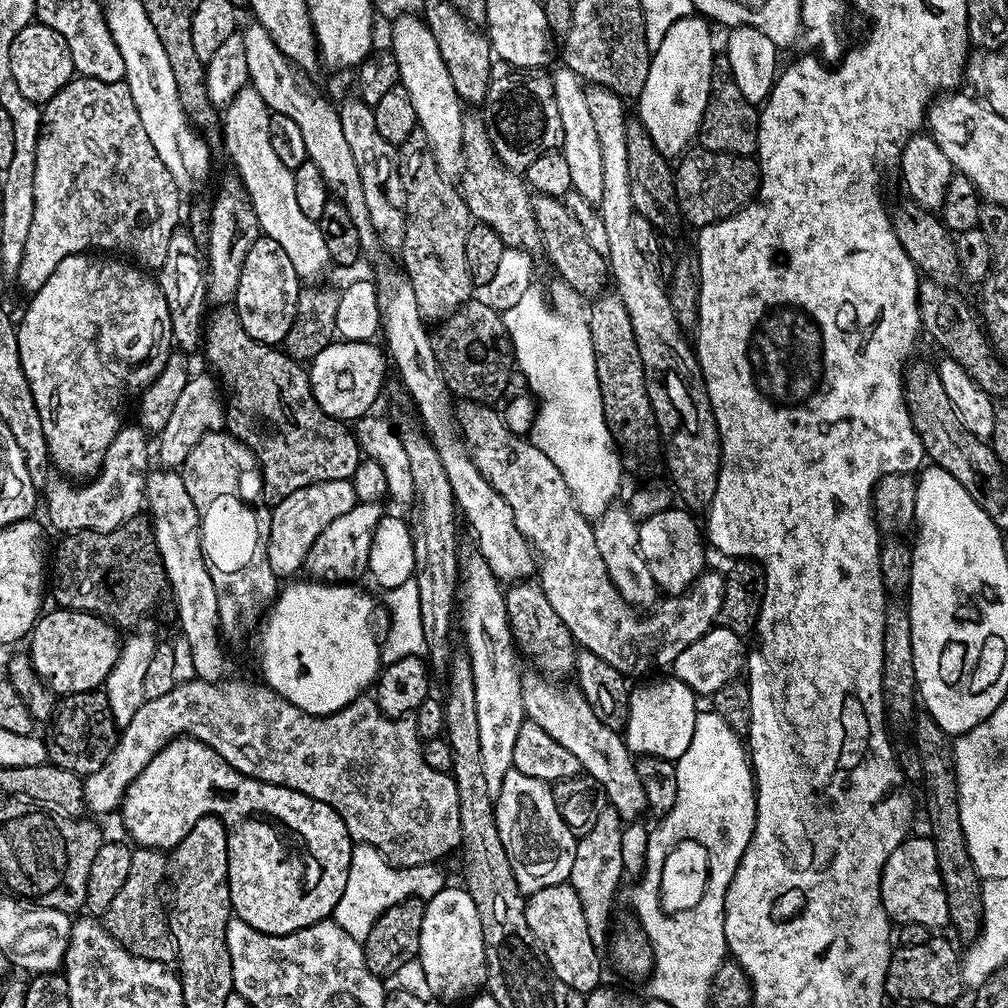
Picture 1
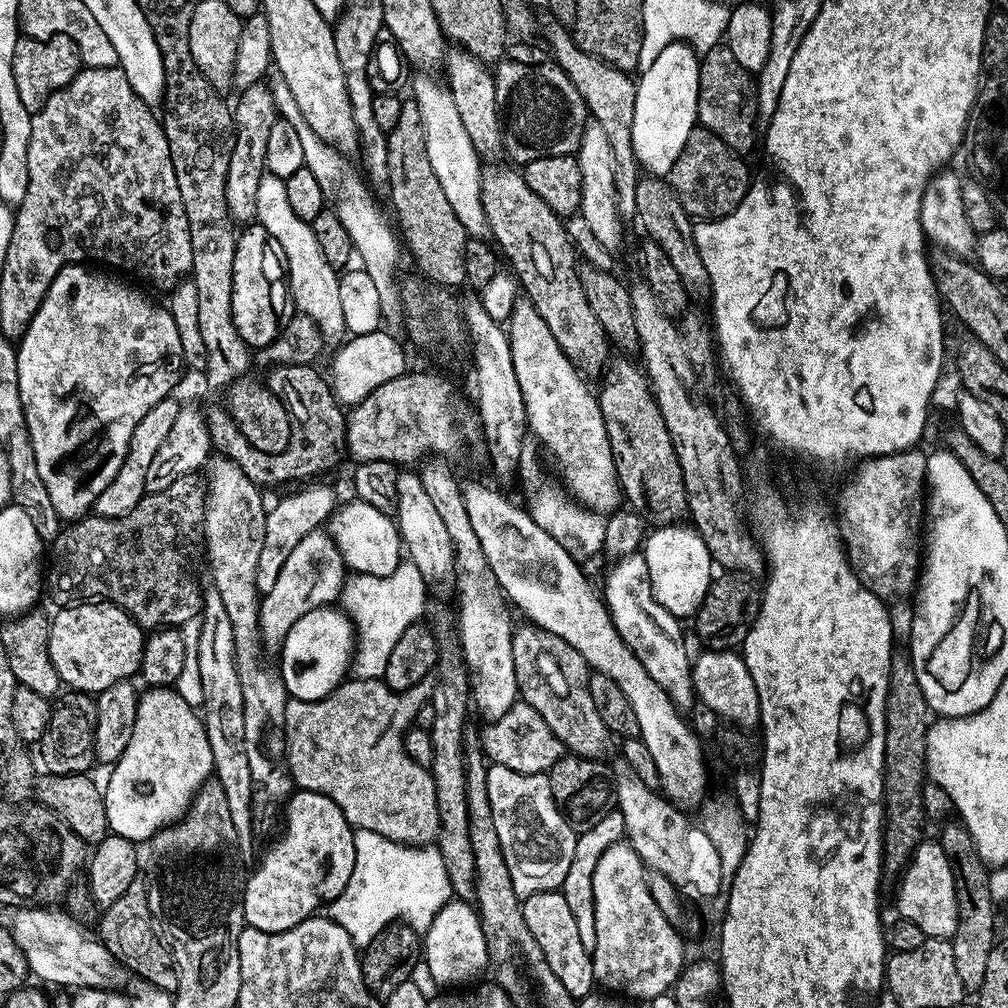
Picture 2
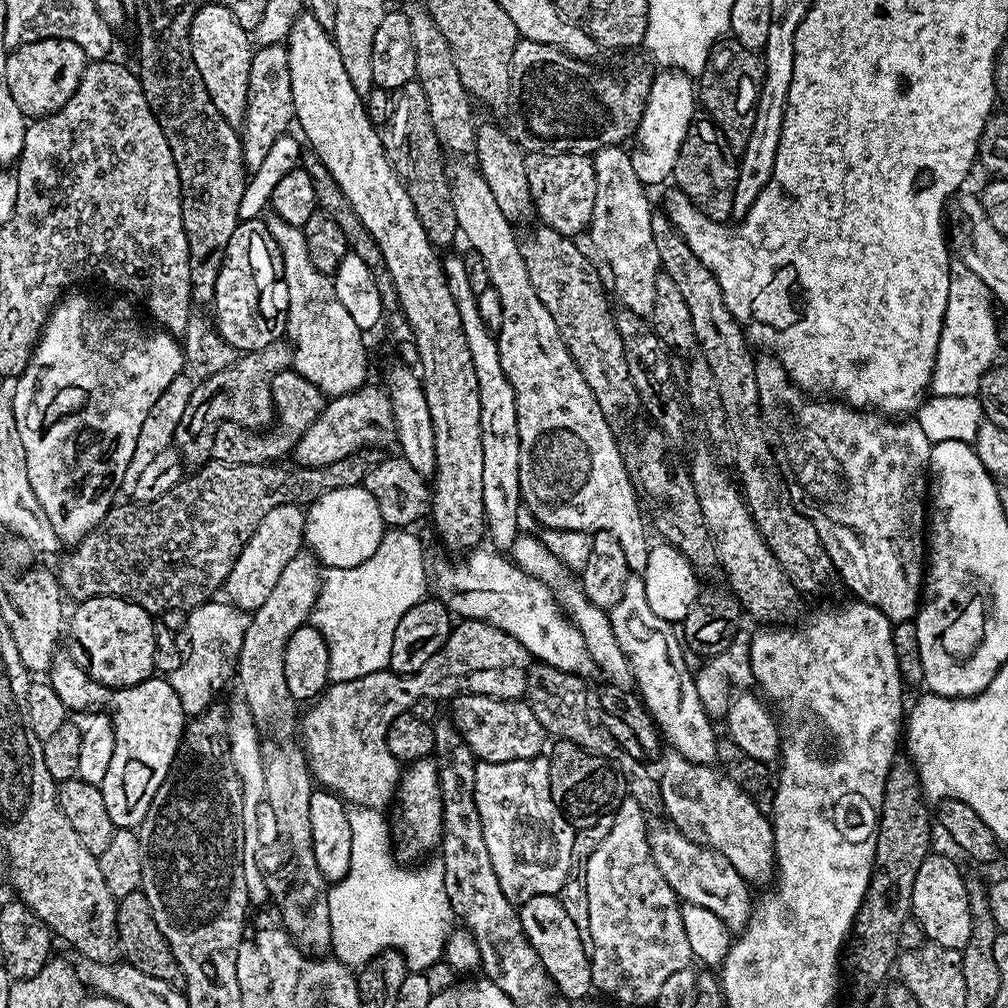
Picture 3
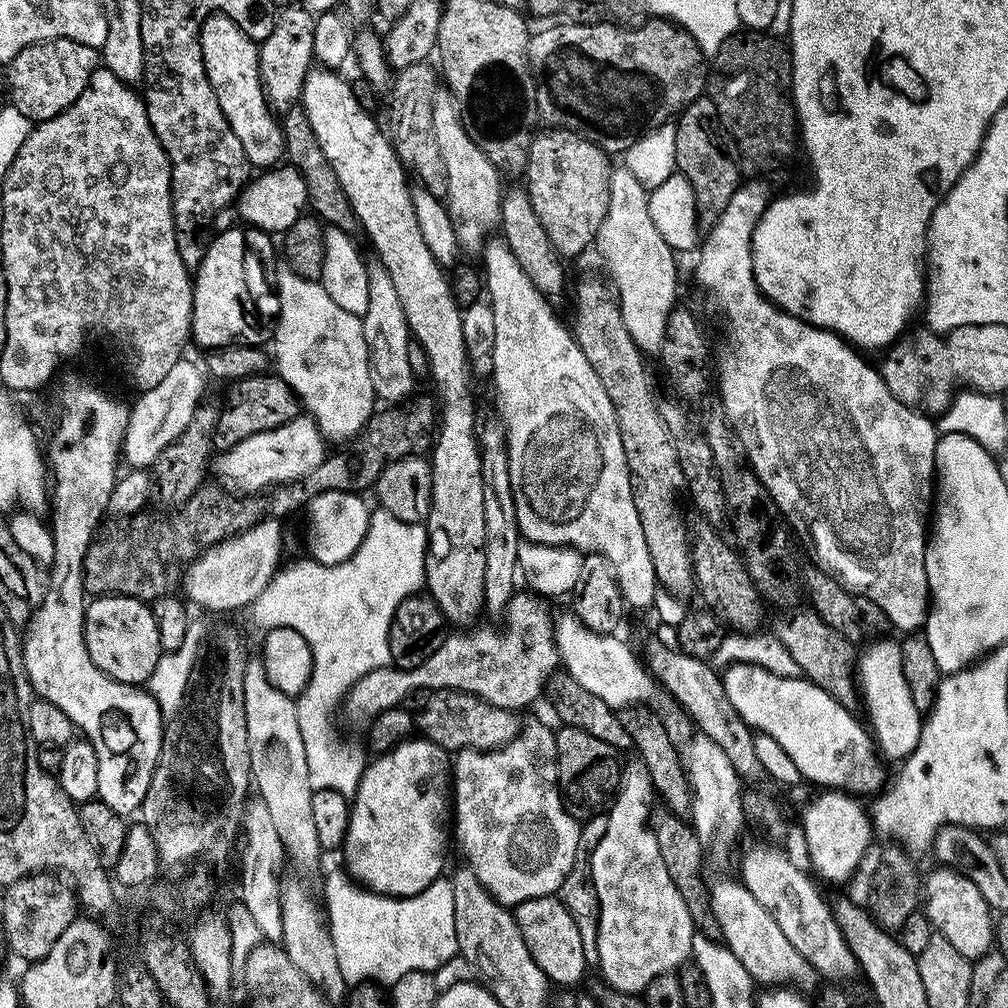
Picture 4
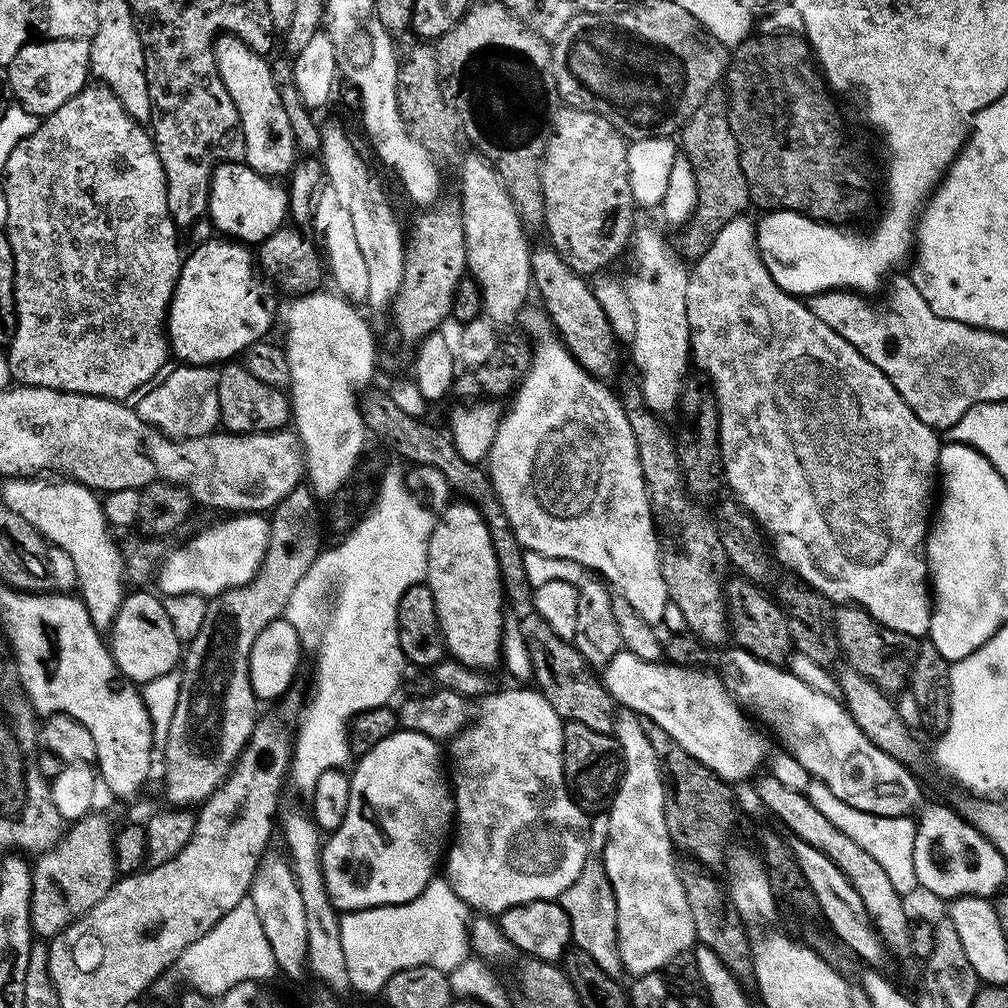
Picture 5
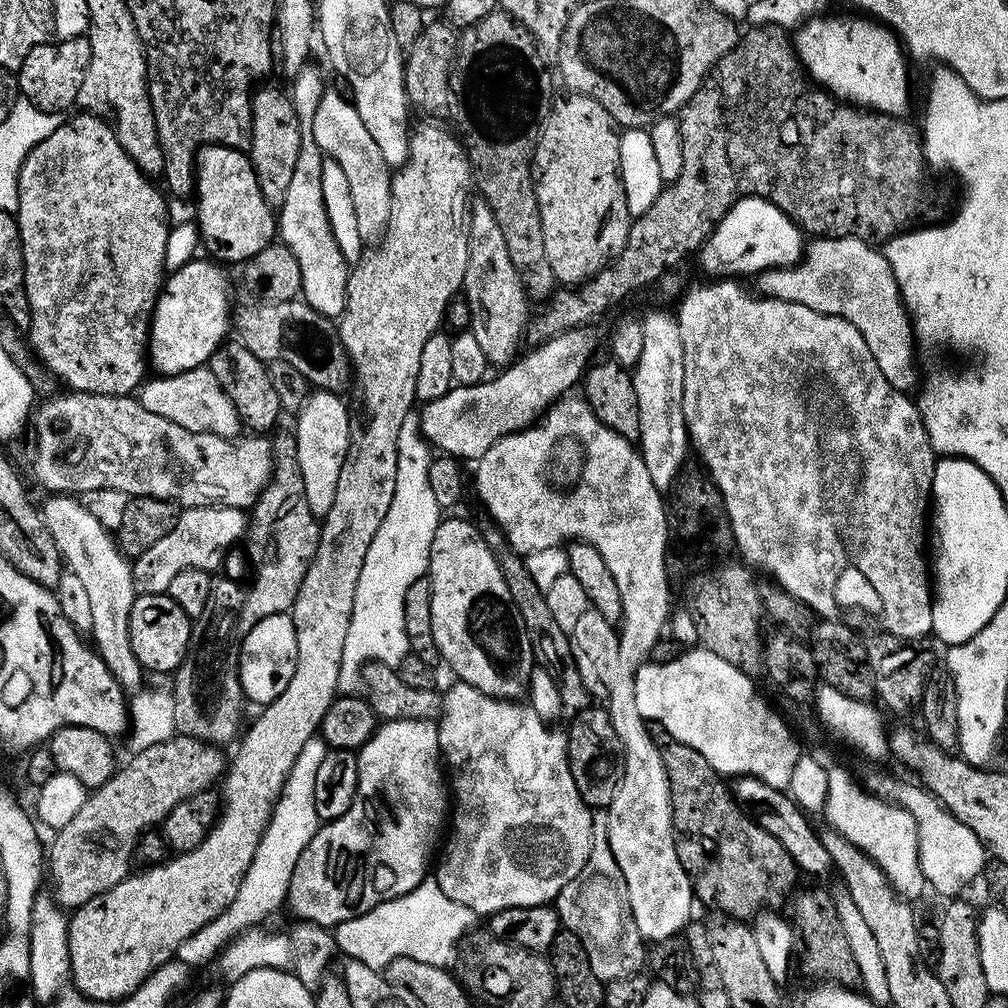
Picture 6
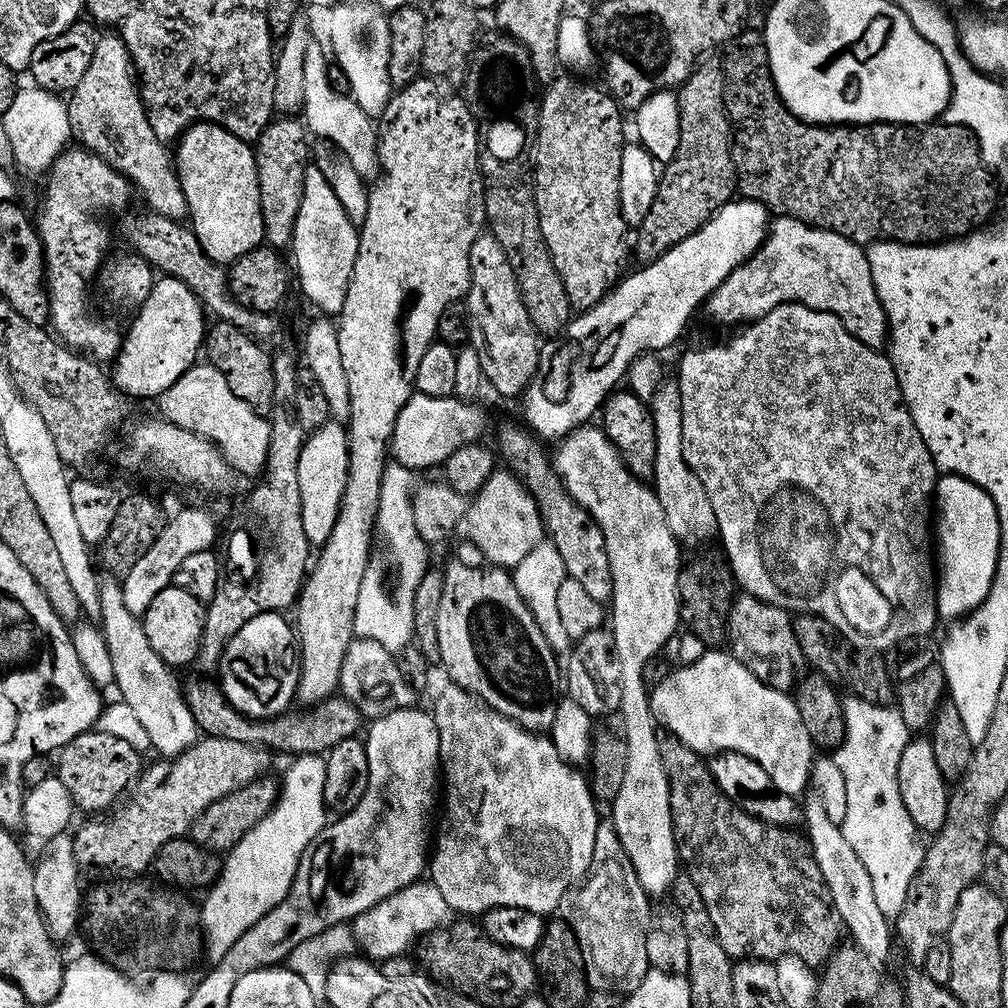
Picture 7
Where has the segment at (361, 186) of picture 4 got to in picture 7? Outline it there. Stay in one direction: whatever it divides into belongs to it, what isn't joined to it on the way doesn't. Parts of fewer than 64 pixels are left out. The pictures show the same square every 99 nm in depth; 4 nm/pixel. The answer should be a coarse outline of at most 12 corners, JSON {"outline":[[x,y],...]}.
{"outline":[[443,569],[447,679],[544,734],[562,668],[511,575]]}

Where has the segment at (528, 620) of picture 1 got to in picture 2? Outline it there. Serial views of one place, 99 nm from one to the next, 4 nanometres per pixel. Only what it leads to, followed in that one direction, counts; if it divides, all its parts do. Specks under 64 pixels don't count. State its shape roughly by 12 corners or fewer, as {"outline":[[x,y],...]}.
{"outline":[[531,622],[512,629],[518,696],[575,756],[613,746],[588,663]]}

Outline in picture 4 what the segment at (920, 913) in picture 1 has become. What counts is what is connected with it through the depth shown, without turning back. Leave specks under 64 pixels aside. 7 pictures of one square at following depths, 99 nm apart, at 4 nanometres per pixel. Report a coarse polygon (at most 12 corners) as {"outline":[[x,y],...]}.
{"outline":[[936,866],[922,892],[933,929],[975,962],[994,913],[970,878]]}

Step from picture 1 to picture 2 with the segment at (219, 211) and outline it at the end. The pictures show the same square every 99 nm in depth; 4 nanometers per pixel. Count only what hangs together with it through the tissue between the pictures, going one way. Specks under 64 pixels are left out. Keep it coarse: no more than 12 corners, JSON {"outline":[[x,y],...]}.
{"outline":[[267,83],[234,104],[228,215],[256,220],[260,178],[278,123]]}

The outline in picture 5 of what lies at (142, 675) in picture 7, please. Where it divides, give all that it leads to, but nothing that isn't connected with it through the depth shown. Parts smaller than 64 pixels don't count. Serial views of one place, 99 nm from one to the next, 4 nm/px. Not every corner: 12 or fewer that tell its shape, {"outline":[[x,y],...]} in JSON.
{"outline":[[8,478],[2,498],[66,550],[98,630],[126,595],[97,493],[67,478]]}

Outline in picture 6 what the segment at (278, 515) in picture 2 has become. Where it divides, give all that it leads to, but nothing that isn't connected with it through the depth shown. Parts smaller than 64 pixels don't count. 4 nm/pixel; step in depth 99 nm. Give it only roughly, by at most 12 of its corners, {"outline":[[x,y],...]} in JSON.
{"outline":[[185,508],[131,561],[137,593],[211,573],[246,532],[239,508]]}

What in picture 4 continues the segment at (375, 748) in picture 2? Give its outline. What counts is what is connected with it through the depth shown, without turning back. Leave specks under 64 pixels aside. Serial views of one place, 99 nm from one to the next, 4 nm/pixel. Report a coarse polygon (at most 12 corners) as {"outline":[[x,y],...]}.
{"outline":[[517,591],[504,629],[469,627],[342,701],[367,726],[419,688],[521,710],[558,668],[554,620]]}

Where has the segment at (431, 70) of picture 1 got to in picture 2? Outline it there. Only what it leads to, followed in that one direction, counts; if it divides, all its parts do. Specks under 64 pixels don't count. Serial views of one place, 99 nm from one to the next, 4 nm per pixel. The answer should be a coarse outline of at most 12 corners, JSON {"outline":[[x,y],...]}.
{"outline":[[432,74],[410,96],[430,170],[457,209],[479,209],[482,156]]}

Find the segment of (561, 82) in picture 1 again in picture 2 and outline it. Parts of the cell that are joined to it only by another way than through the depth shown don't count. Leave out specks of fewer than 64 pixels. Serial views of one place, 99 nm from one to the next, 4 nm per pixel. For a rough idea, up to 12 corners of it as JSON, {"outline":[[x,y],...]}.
{"outline":[[598,122],[580,139],[580,217],[619,255],[614,150]]}

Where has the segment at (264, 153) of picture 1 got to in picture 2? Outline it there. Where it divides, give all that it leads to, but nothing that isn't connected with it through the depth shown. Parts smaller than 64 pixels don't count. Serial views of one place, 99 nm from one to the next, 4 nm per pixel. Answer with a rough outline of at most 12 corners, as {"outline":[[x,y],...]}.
{"outline":[[260,178],[256,220],[276,241],[296,310],[342,332],[337,269],[290,188]]}

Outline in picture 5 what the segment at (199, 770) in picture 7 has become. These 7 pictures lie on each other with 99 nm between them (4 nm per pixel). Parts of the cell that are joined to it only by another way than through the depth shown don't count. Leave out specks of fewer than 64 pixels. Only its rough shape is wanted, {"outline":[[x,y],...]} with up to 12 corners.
{"outline":[[89,814],[35,857],[29,916],[55,938],[117,879],[114,827]]}

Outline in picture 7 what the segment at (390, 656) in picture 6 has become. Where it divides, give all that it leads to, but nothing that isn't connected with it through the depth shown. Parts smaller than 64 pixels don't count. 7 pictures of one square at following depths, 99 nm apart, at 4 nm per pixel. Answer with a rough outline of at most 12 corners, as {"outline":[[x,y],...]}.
{"outline":[[387,463],[377,525],[398,580],[363,575],[353,633],[396,653],[413,641],[414,590],[428,545],[412,506],[415,473]]}

